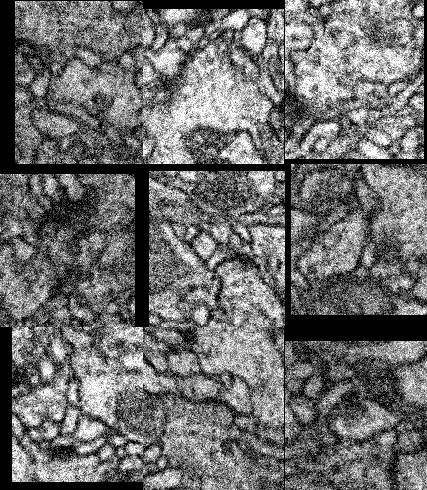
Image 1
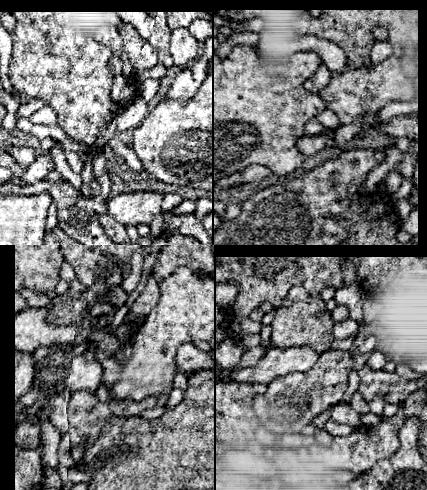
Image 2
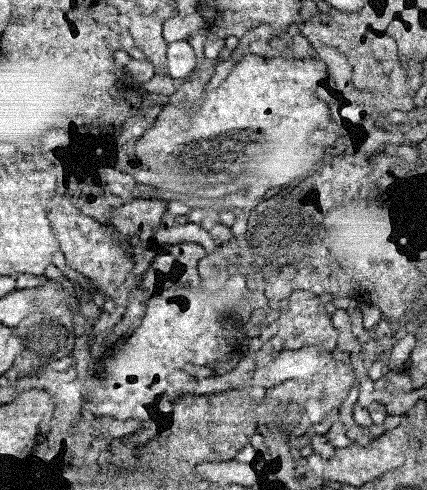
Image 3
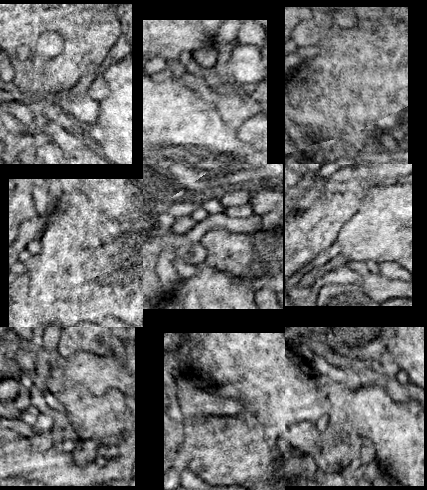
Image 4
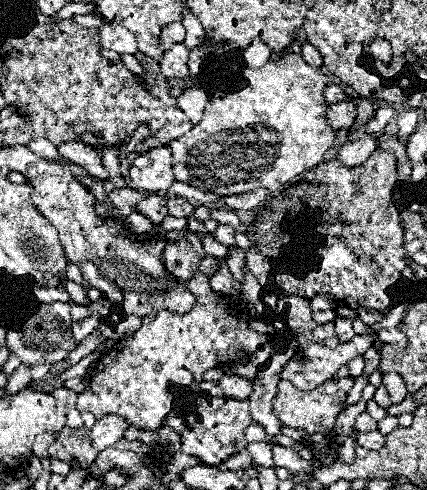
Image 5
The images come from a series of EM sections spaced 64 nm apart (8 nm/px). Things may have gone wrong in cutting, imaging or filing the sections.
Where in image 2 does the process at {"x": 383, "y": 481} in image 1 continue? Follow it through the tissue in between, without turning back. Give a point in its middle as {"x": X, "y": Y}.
{"x": 52, "y": 481}

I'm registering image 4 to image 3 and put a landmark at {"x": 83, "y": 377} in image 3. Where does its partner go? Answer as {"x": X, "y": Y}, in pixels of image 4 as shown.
{"x": 322, "y": 377}

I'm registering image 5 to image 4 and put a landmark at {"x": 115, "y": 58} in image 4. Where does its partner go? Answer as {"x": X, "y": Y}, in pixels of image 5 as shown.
{"x": 309, "y": 58}

